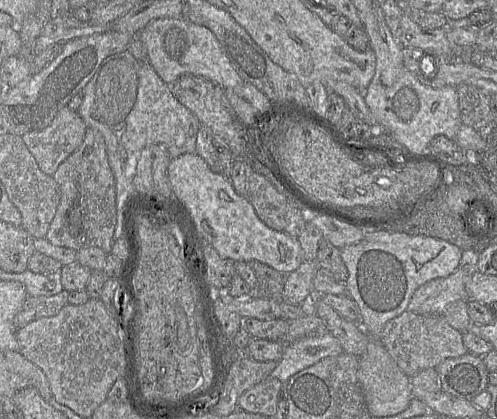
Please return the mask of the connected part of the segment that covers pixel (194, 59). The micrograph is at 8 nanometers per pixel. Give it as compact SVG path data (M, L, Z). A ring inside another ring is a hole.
M158 18L140 30L138 36L146 45L148 61L167 84L184 74L207 78L224 89L236 87L243 82L214 33L204 26L176 18Z

